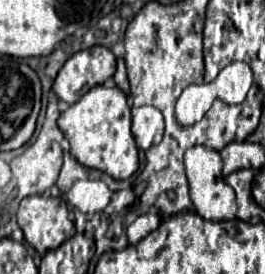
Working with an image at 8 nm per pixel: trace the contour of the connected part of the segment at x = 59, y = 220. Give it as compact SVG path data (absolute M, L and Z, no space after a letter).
M23 198L17 210L17 222L23 230L25 242L41 256L47 254L47 250L59 248L67 238L75 234L75 226L69 218L69 208L61 198Z

